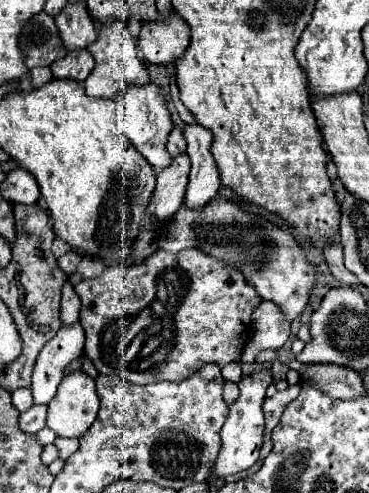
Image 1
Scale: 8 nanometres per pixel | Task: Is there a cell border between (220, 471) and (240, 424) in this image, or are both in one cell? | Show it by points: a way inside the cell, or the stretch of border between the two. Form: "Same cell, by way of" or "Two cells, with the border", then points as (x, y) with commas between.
Same cell, by way of (229, 453)

